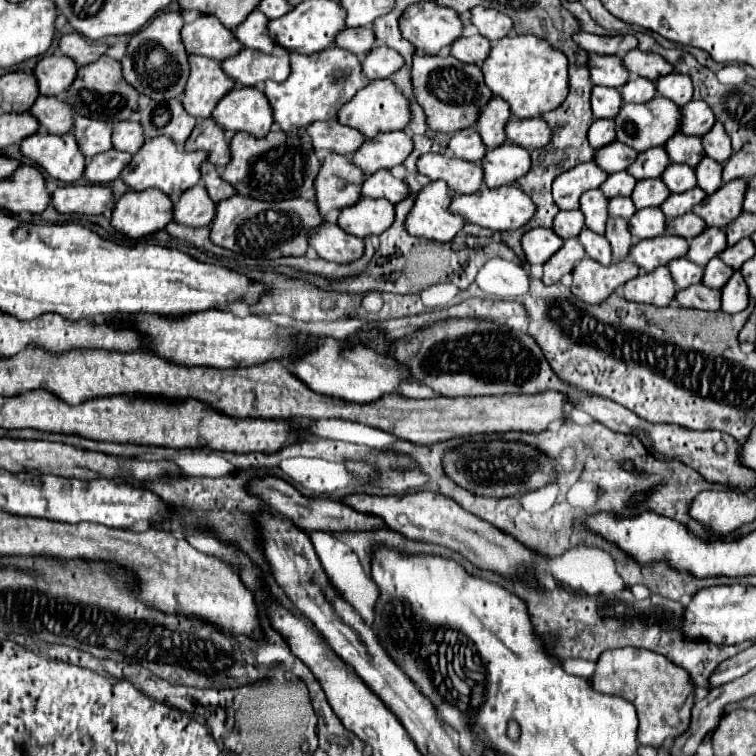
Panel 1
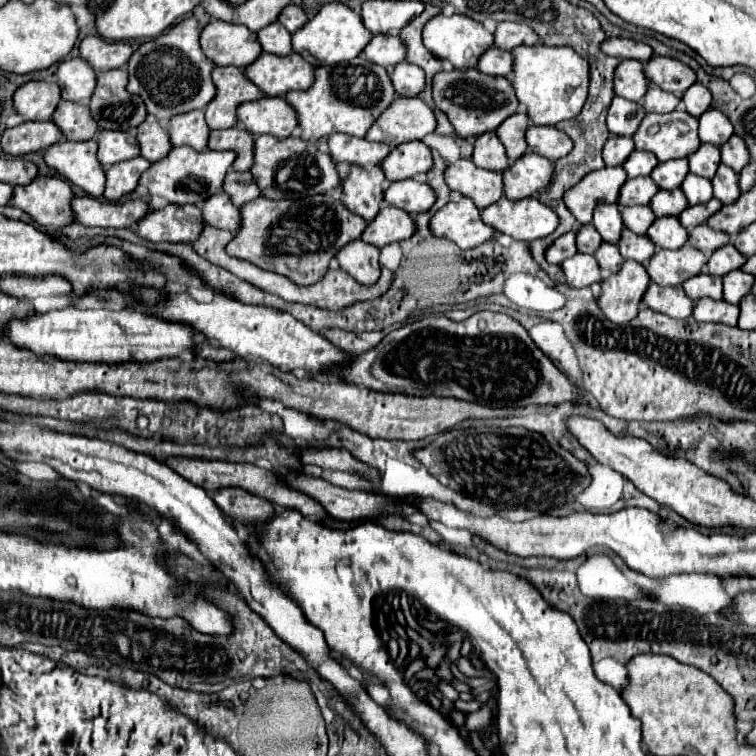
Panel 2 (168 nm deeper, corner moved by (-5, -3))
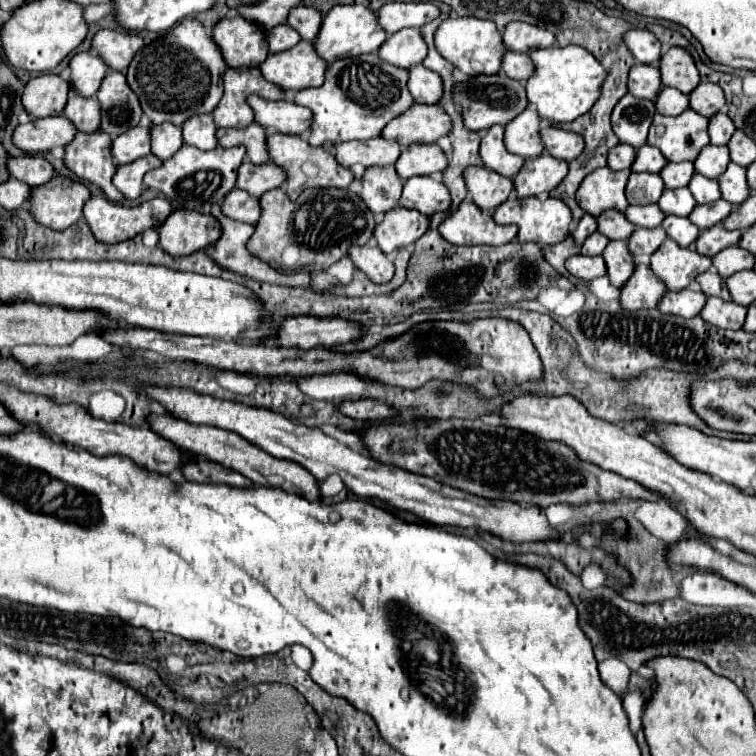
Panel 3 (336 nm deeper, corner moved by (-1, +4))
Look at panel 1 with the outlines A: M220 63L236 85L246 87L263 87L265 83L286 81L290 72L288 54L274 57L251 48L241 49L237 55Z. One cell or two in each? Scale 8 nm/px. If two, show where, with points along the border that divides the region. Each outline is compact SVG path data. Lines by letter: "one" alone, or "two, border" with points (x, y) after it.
A: one

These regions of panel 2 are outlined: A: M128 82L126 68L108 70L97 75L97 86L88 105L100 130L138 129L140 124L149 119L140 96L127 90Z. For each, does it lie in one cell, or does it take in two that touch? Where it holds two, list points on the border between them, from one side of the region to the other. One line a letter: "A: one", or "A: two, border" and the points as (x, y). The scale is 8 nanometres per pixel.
A: one

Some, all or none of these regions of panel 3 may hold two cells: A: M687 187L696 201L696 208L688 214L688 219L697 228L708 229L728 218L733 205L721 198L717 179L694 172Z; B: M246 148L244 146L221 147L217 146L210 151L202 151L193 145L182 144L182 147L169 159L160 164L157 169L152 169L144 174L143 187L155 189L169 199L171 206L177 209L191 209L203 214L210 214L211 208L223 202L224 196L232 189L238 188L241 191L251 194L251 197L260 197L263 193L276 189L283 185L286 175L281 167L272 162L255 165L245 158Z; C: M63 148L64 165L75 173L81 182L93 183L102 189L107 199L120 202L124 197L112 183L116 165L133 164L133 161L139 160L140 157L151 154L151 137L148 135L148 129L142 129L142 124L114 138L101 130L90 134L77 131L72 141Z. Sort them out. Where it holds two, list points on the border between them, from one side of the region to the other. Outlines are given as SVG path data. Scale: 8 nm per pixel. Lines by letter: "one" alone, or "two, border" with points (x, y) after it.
A: two, border (720, 198), (713, 203), (696, 204)
B: two, border (246, 159), (237, 168), (235, 187)
C: two, border (111, 138), (110, 153), (117, 164)

